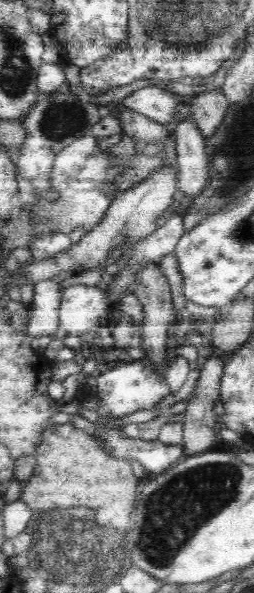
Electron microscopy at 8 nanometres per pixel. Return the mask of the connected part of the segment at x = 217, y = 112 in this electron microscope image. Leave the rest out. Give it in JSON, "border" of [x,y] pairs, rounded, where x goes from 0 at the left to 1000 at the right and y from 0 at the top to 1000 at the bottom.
{"border":[[[854,147],[839,152],[787,155],[748,172],[740,169],[728,185],[776,207],[803,234],[827,234],[858,218],[898,182],[902,174],[874,148]]]}

